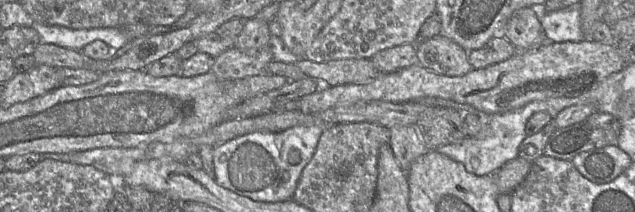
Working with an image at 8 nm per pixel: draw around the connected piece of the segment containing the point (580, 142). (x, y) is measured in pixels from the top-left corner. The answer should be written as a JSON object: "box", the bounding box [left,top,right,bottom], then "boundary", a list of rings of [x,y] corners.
{"box":[543,121,607,161],"boundary":[[[583,121],[556,129],[548,139],[543,155],[570,161],[581,152],[607,145],[605,131]]]}

